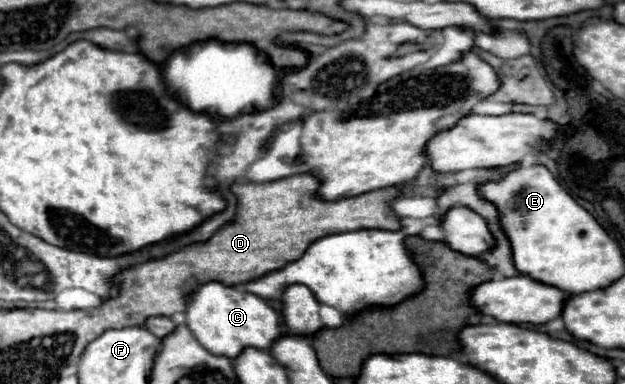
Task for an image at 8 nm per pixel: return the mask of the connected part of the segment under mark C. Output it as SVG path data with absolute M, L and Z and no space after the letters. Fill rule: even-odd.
M220 282L200 284L198 290L186 296L186 326L196 340L216 356L236 358L244 348L254 346L268 350L270 344L280 336L280 316L268 306L266 300L250 292L240 292L234 286Z

